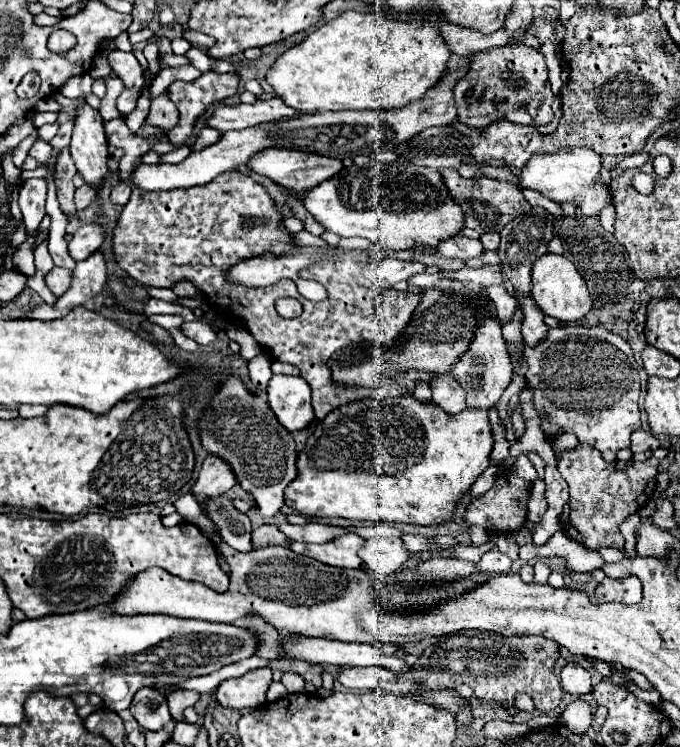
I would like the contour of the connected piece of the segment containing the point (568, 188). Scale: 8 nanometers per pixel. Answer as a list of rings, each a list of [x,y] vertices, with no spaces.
[[[561,149],[553,155],[533,155],[531,161],[523,167],[519,173],[519,183],[527,189],[541,191],[545,197],[549,197],[555,203],[571,203],[575,205],[583,215],[599,215],[599,211],[607,205],[609,189],[599,179],[603,167],[603,157],[595,153],[593,149]]]

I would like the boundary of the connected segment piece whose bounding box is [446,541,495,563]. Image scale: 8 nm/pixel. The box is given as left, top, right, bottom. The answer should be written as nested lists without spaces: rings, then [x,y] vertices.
[[[491,541],[484,543],[479,547],[471,546],[464,546],[464,545],[457,545],[456,547],[446,550],[446,553],[457,558],[466,559],[472,561],[474,563],[479,562],[482,555],[495,548],[495,544]]]

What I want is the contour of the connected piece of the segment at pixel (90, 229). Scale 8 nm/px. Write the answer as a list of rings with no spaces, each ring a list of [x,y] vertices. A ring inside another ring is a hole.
[[[87,223],[77,229],[69,243],[69,253],[75,257],[75,261],[87,259],[93,251],[97,251],[105,241],[105,225],[101,223]]]

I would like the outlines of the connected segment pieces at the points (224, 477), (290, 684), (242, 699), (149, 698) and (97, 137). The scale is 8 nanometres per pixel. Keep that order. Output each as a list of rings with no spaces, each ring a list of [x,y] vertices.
[[[207,455],[201,471],[199,471],[199,479],[193,485],[193,495],[197,497],[197,501],[203,507],[203,501],[207,497],[215,497],[215,495],[223,495],[227,489],[231,489],[235,485],[235,473],[231,473],[231,467],[215,457],[215,455]]]
[[[285,671],[283,673],[283,683],[287,687],[287,693],[303,693],[305,691],[305,681],[295,671]]]
[[[253,669],[247,671],[243,677],[225,679],[219,683],[215,697],[219,705],[227,709],[255,709],[265,703],[265,691],[271,683],[271,669]]]
[[[143,687],[135,693],[129,711],[137,719],[143,729],[159,731],[167,721],[171,721],[171,713],[167,707],[167,699],[155,687]]]
[[[79,105],[75,115],[73,137],[69,145],[71,157],[79,175],[87,183],[101,183],[107,175],[107,139],[103,131],[103,119],[91,105]]]

